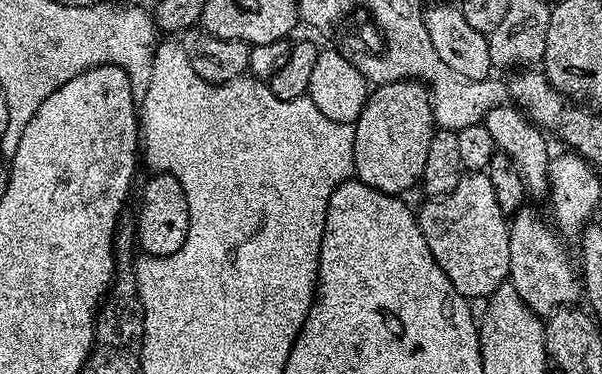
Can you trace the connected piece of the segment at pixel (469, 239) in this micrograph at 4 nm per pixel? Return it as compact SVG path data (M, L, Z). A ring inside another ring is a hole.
M485 171L471 172L463 175L462 181L443 196L436 196L425 201L427 204L417 209L420 234L424 234L424 242L428 242L428 250L432 250L432 258L448 274L448 282L456 286L461 296L471 302L488 298L499 286L507 283L510 274L508 262L508 242L510 241L510 225L507 213L500 210L500 202L496 202L496 190L492 190L492 182Z

